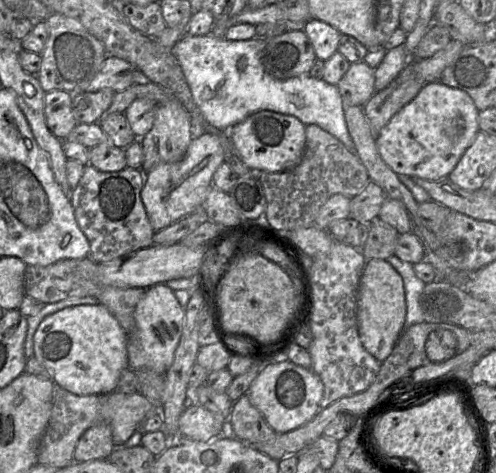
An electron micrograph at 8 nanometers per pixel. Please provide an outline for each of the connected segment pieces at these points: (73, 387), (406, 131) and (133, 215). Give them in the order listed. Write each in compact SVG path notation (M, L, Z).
M102 304L68 307L47 316L34 334L34 356L50 372L50 379L79 396L107 394L115 391L122 371L128 368L128 334L118 320Z
M440 81L426 83L416 97L398 111L375 136L377 150L387 166L399 176L424 180L446 178L480 130L478 114L479 110L472 98L463 90L449 87Z
M91 164L84 166L83 175L70 193L77 223L90 242L90 257L96 263L104 263L153 245L155 231L142 201L141 191L146 181L146 172L126 167L117 172L102 172Z

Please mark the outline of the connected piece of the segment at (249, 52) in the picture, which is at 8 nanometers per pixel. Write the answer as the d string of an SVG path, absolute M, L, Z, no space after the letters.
M185 34L172 48L181 65L195 103L207 123L220 131L229 131L251 114L269 110L294 116L305 126L315 124L329 132L355 152L348 131L344 104L336 85L322 78L303 74L278 80L266 73L261 56L268 39L232 41L223 36Z

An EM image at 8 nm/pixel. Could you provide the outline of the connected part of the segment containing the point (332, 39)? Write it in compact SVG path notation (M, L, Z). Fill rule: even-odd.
M310 18L303 31L310 39L317 59L327 61L338 51L342 34L326 22Z

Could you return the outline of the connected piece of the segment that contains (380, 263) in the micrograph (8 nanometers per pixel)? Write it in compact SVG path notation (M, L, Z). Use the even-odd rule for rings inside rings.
M367 260L357 290L356 320L363 347L379 362L383 362L390 355L401 333L406 329L405 316L405 290L401 275L387 260Z

